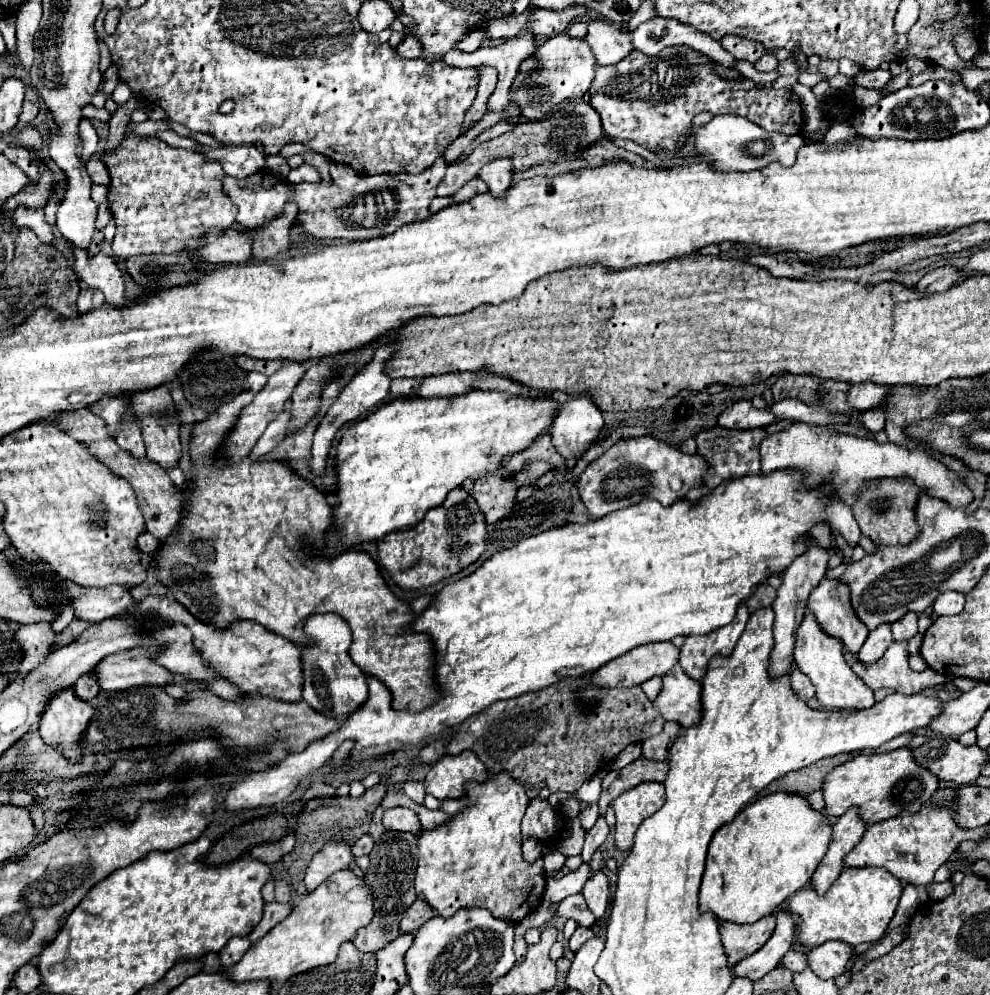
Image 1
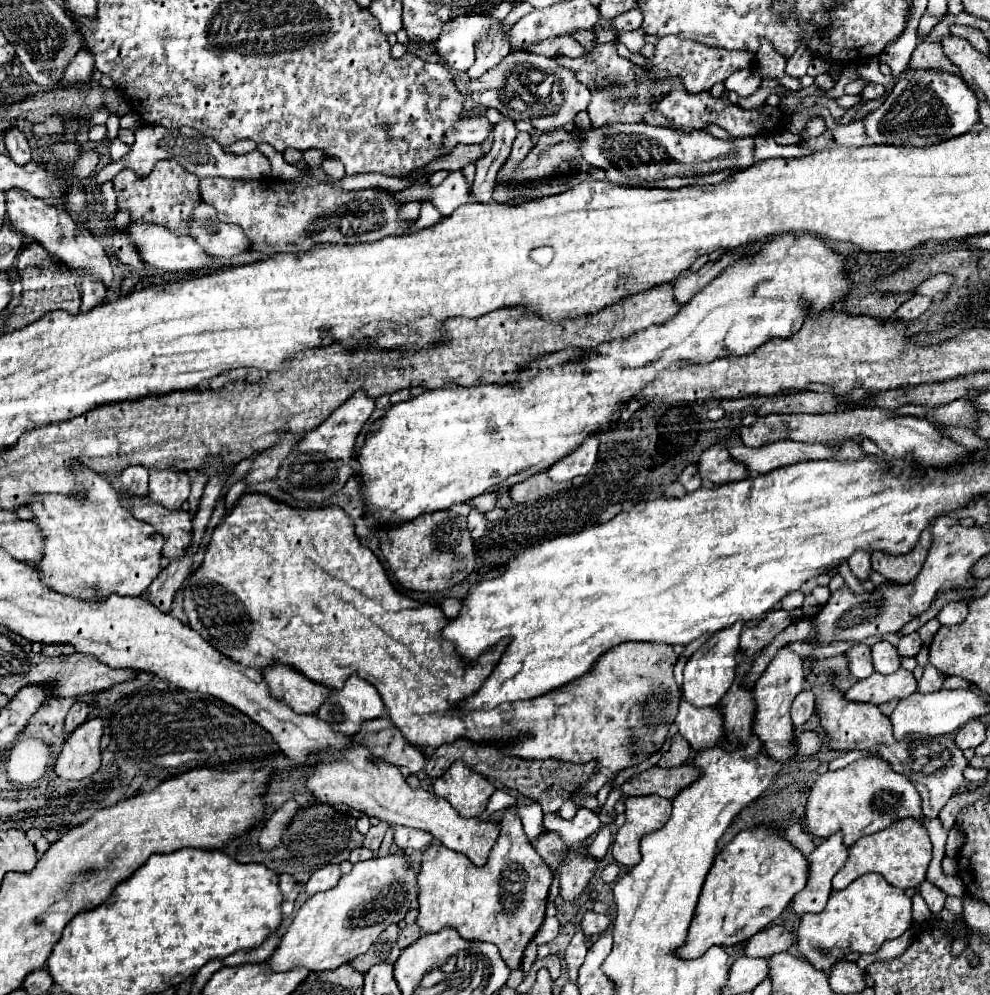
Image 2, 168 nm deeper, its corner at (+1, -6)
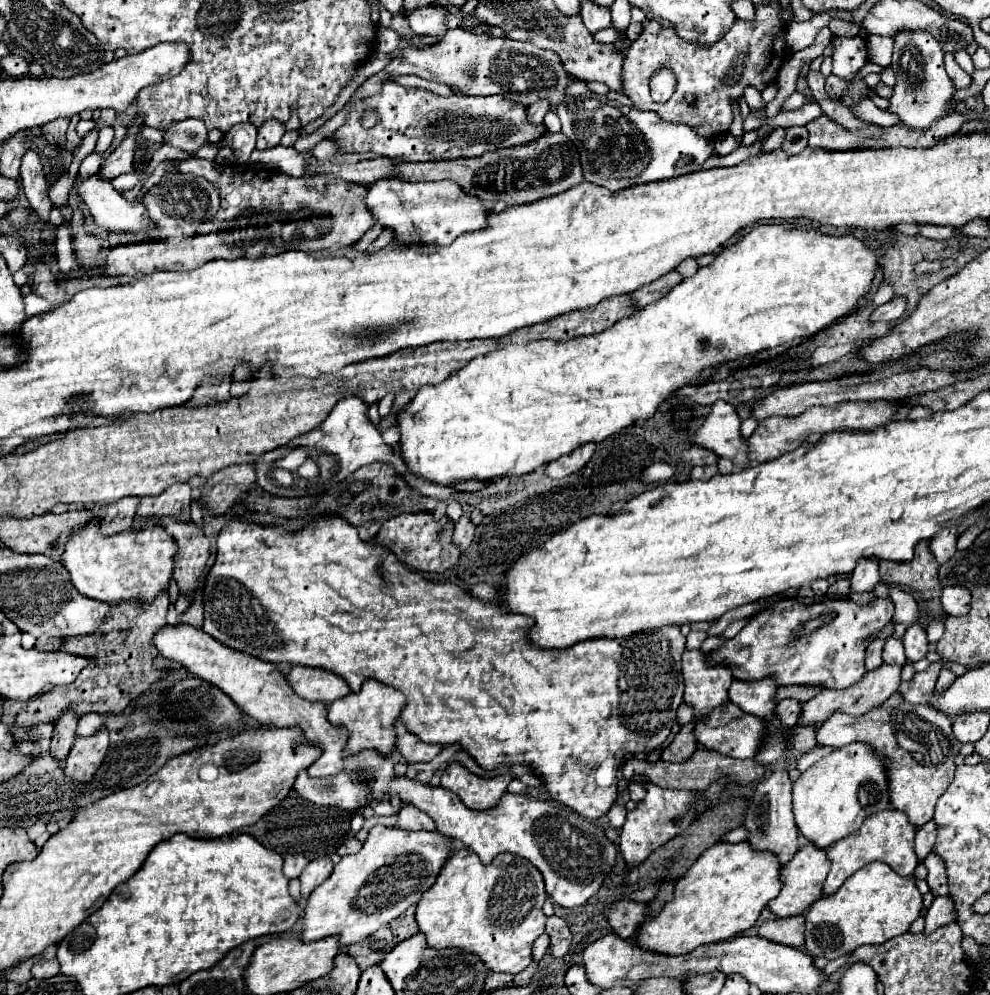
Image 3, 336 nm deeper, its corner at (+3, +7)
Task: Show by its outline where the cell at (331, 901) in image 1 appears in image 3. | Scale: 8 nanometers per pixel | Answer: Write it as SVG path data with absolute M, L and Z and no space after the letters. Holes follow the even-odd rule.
M375 825L361 851L345 855L335 865L331 877L311 893L299 937L303 941L317 941L339 935L341 947L347 947L373 935L379 927L389 925L411 905L419 903L423 893L437 881L451 851L451 841L439 831L409 831Z

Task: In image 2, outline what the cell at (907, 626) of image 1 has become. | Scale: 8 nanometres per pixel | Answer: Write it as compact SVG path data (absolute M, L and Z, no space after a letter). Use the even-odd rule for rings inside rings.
M911 632L911 634L905 634L899 638L897 650L901 656L917 656L919 648L921 648L921 638L917 632Z

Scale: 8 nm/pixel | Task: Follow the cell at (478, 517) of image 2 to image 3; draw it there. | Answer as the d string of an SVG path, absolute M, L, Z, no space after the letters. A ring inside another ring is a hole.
M463 513L453 531L453 545L457 545L461 551L465 551L471 545L473 535L475 535L475 527L469 521L469 513Z

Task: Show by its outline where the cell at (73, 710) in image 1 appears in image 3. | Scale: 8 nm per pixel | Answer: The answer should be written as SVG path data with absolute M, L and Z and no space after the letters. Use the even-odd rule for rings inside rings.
M103 729L93 737L75 737L73 749L65 761L65 775L77 783L89 783L105 759L109 733Z

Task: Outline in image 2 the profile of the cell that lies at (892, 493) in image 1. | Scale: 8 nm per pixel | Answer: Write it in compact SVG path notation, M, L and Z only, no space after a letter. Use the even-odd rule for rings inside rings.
M923 530L917 546L907 554L893 556L893 554L887 554L881 550L873 550L871 568L877 570L879 574L883 574L887 580L907 584L919 574L919 570L923 566L923 558L927 556L929 544L931 544L931 530Z

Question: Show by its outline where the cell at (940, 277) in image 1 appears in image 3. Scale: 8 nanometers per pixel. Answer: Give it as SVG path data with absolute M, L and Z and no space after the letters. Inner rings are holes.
M893 297L889 303L879 305L879 307L871 313L871 321L873 321L873 323L877 323L877 321L893 323L893 321L897 321L897 319L903 317L905 305L907 305L907 301L905 301L903 297Z

